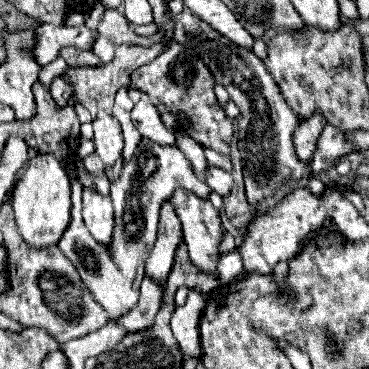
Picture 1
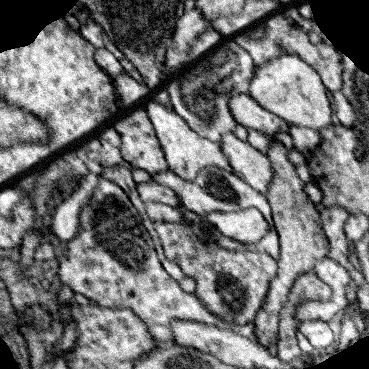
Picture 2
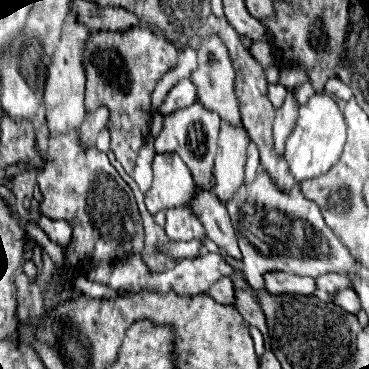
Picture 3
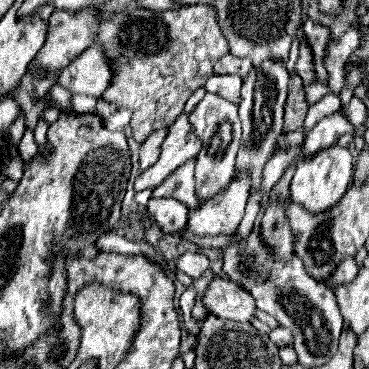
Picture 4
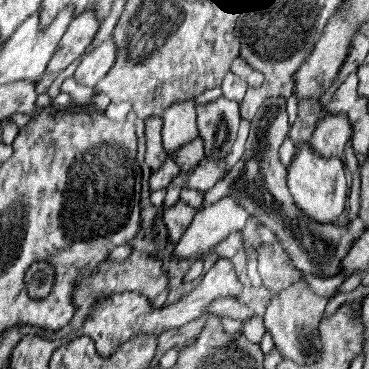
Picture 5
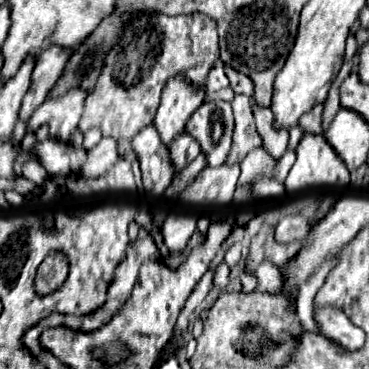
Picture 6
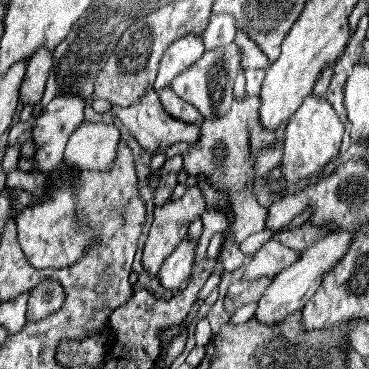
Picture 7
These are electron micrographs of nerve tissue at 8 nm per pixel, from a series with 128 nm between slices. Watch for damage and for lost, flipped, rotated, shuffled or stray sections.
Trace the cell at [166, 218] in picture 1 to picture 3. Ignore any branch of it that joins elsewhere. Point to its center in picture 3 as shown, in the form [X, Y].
[174, 184]

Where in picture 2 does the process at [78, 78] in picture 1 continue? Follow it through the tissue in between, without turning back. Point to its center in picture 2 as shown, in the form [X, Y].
[303, 241]

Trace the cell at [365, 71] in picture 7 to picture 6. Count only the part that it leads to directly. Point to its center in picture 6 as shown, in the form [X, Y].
[352, 135]

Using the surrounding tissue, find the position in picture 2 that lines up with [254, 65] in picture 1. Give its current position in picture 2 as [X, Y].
[171, 315]

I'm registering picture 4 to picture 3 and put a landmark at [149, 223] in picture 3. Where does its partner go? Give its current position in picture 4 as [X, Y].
[128, 196]

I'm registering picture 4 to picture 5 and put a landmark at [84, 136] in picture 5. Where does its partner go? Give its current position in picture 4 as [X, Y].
[82, 152]

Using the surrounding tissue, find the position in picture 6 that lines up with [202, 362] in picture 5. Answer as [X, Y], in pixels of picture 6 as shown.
[221, 336]

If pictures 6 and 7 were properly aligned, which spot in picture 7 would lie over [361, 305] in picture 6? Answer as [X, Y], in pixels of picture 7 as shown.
[357, 313]

